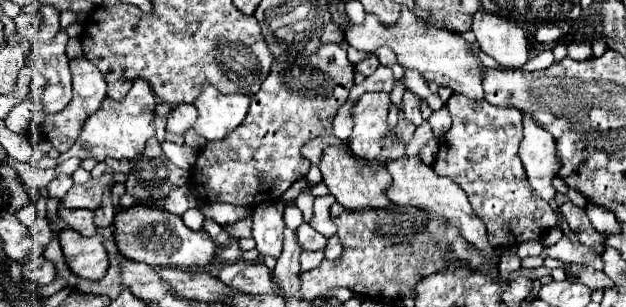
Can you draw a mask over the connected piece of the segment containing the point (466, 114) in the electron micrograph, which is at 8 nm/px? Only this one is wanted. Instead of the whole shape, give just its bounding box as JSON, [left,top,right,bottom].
[432,95,558,247]

